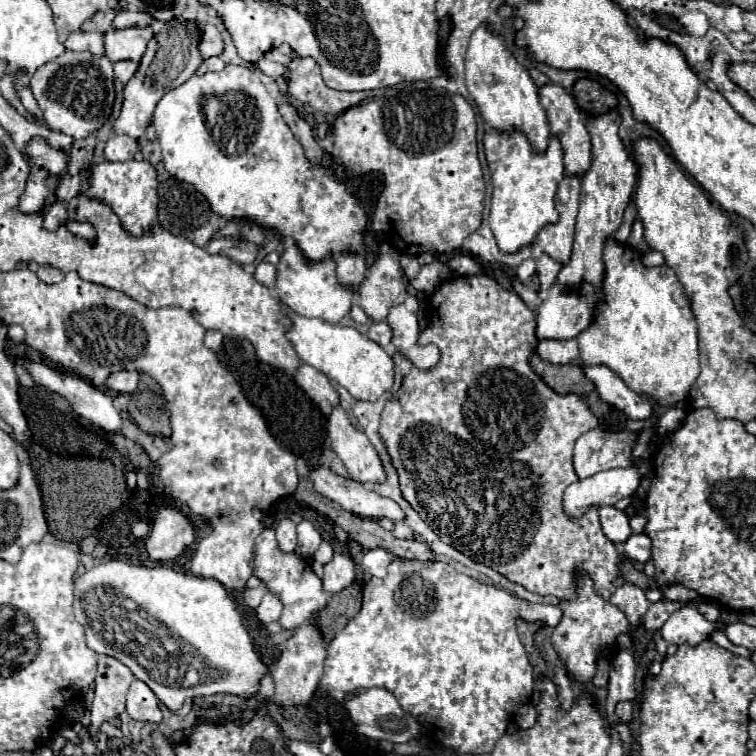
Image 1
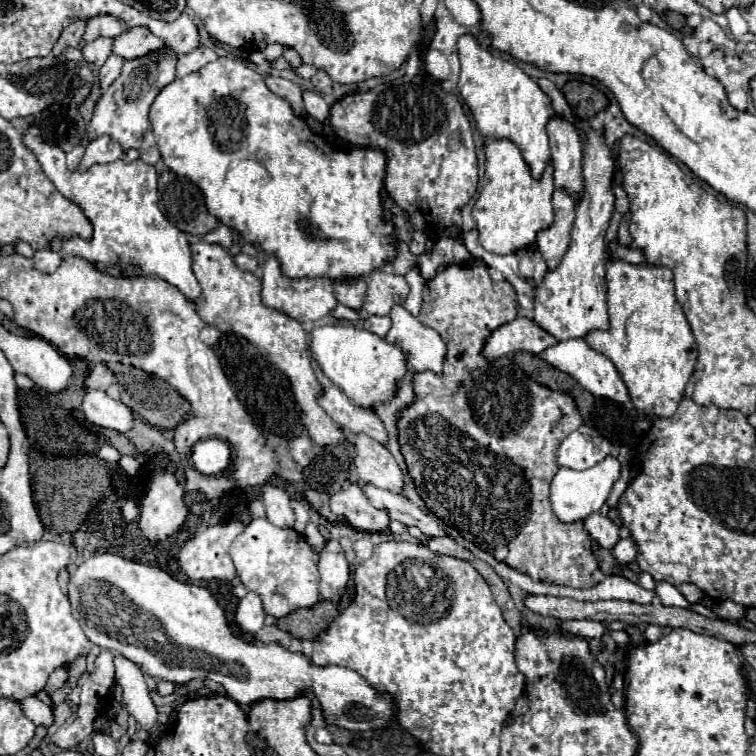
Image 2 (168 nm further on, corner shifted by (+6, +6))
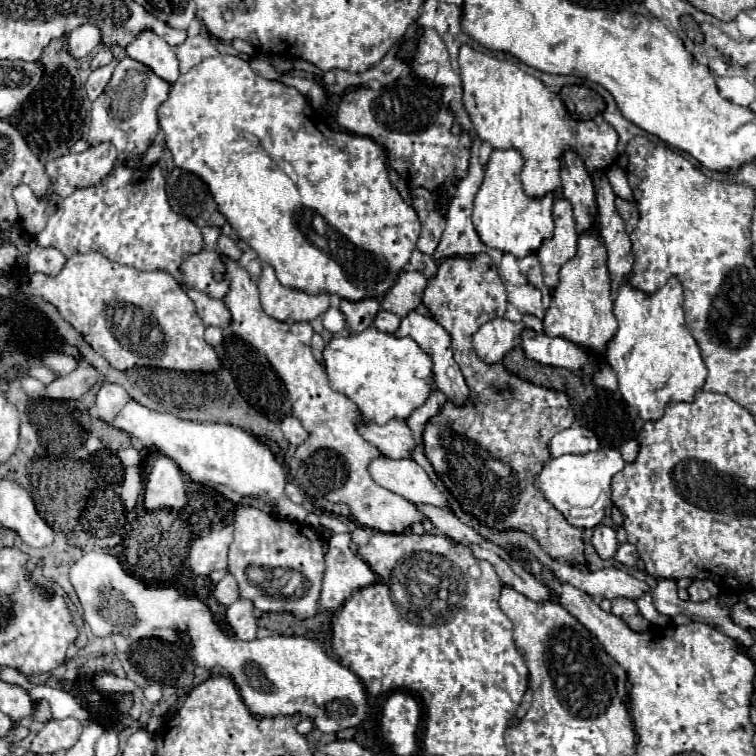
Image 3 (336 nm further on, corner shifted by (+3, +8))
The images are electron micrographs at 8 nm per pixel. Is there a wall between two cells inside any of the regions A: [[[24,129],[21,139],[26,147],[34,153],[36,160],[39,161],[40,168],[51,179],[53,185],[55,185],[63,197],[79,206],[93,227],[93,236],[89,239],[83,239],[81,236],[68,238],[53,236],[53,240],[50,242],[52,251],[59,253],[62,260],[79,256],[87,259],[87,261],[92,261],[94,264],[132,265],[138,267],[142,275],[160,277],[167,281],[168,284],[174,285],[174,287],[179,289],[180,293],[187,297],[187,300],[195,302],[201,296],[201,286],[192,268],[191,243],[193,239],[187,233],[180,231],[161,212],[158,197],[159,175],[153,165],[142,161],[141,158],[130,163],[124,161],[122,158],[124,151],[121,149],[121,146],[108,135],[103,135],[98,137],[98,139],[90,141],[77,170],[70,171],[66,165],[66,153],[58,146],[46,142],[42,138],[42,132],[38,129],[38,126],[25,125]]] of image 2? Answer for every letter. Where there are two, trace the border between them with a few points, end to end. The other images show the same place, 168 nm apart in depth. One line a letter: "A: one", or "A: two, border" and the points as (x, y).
A: two, border (121, 158), (106, 163), (93, 164), (82, 171), (76, 170)

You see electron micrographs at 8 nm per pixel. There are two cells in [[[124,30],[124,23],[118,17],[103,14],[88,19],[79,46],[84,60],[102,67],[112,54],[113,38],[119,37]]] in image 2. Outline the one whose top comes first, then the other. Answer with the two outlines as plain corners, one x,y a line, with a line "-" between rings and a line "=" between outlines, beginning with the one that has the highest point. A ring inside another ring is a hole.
107,14
96,15
96,17
87,20
85,32
81,36
80,46
91,43
99,37
108,37
113,40
113,38
119,37
124,30
124,23
118,17
=
99,37
94,39
91,43
86,43
86,45
79,46
81,54
83,54
84,60
88,64
93,64
95,67
102,67
102,65
107,61
109,55
113,51
113,40
108,37

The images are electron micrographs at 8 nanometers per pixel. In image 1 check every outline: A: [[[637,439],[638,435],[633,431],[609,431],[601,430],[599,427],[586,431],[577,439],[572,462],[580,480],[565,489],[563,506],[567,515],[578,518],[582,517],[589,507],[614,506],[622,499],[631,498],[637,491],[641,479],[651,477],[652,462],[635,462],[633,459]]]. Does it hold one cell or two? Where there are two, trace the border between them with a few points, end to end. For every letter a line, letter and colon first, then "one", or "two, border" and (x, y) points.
A: two, border (635, 463), (626, 467), (601, 470), (591, 476), (580, 479)

